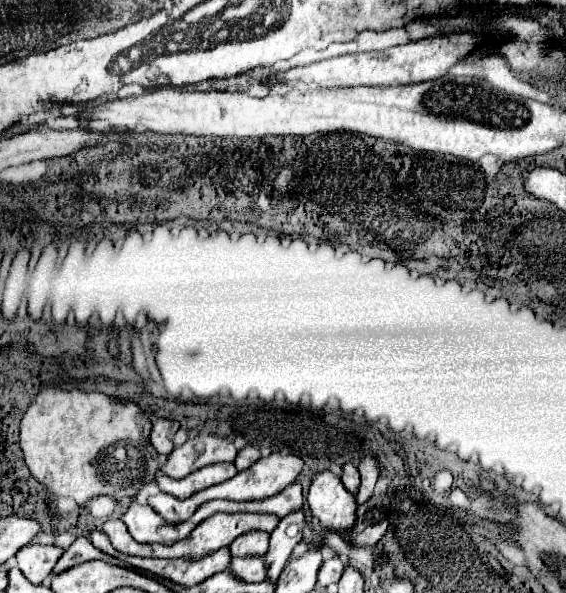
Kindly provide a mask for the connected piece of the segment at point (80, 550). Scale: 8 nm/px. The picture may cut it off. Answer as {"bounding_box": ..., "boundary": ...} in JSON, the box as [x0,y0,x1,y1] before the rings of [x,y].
{"bounding_box":[54,538,104,574],"boundary":[[[76,538],[76,542],[64,552],[64,556],[58,560],[58,564],[54,566],[54,574],[58,574],[58,572],[64,572],[64,570],[68,570],[68,568],[72,568],[72,566],[76,566],[76,564],[82,564],[82,562],[86,562],[86,560],[104,560],[104,554],[98,550],[98,548],[94,548],[94,544],[88,540],[88,538]]]}

